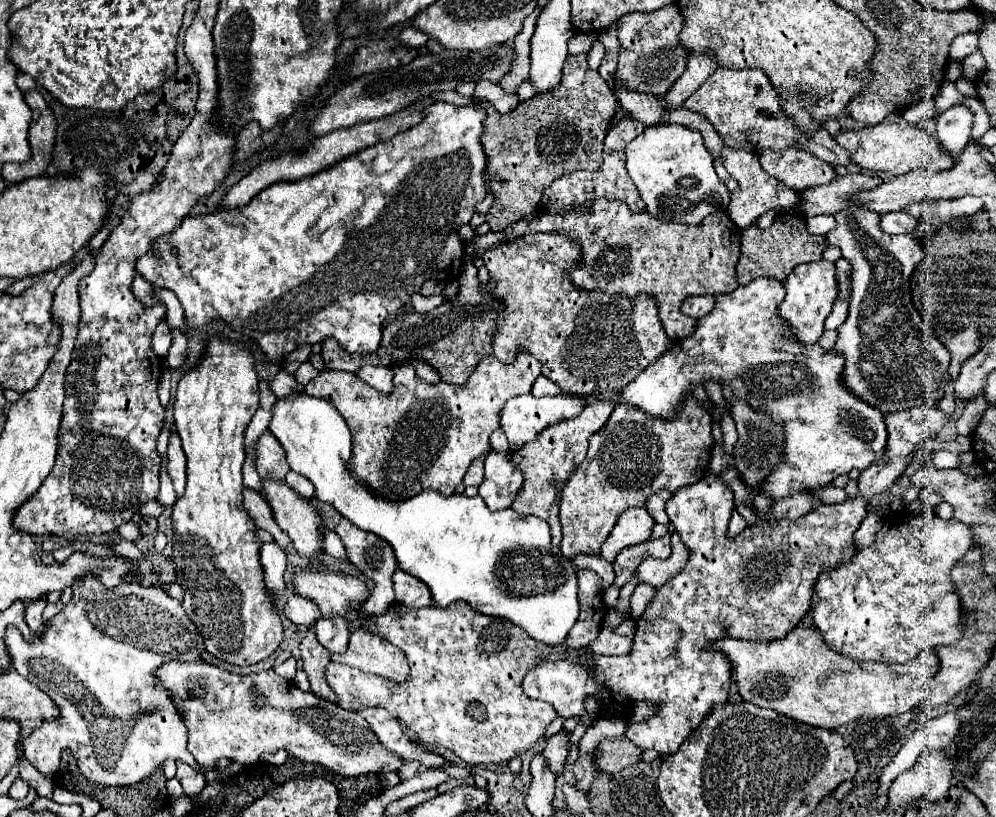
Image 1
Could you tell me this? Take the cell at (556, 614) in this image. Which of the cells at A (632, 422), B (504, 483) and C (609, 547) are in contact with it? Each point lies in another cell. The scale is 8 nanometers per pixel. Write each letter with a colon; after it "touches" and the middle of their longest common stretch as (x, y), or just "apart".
A: touches (563, 553)
B: touches (488, 507)
C: apart

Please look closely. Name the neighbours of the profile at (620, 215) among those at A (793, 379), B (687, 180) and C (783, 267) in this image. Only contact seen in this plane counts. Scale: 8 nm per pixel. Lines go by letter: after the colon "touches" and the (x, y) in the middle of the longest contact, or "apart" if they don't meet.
A: touches (687, 335)
B: touches (682, 223)
C: touches (738, 258)

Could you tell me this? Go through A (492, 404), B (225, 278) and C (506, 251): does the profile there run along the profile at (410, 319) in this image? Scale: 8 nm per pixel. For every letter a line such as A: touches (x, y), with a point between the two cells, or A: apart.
A: touches (469, 375)
B: touches (360, 352)
C: touches (501, 313)

